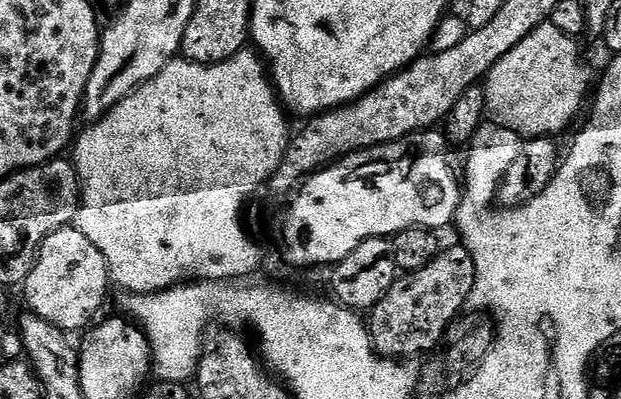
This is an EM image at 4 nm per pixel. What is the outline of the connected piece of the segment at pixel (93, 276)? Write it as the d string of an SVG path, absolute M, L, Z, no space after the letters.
M76 226L55 230L41 243L35 266L31 274L27 274L23 285L25 300L29 303L28 311L32 315L43 318L45 322L51 322L51 326L67 334L74 334L73 332L77 331L80 333L98 319L97 311L104 306L105 299L109 296L109 288L111 289L111 281L107 258L103 258L99 246L95 246L95 242L91 242L91 238L87 238L87 234L83 234Z

